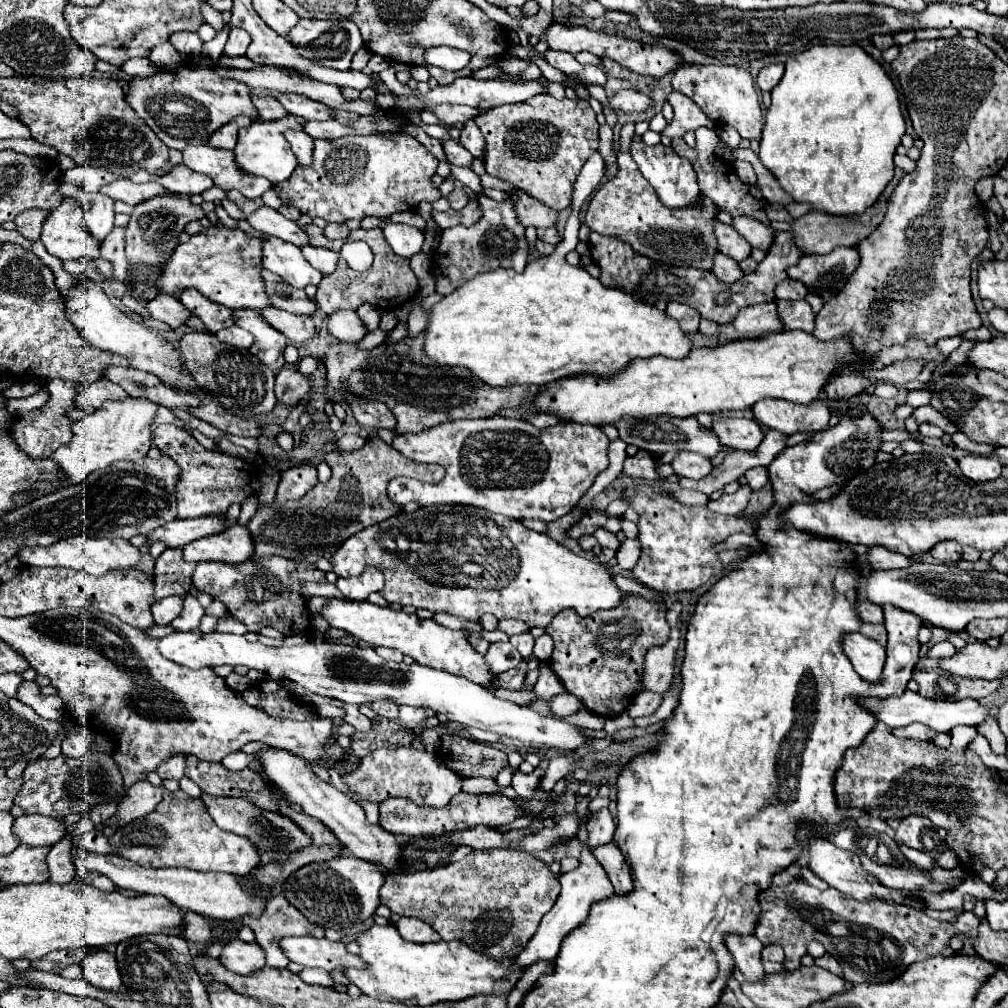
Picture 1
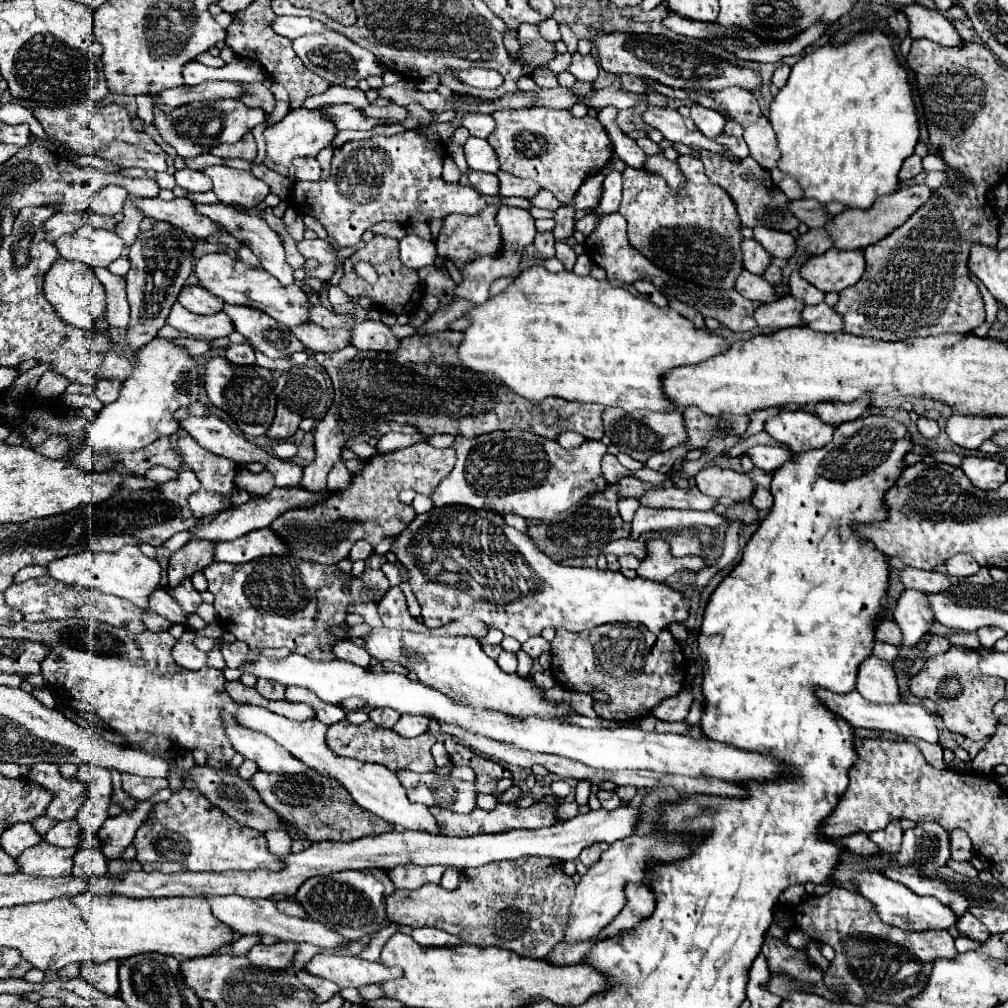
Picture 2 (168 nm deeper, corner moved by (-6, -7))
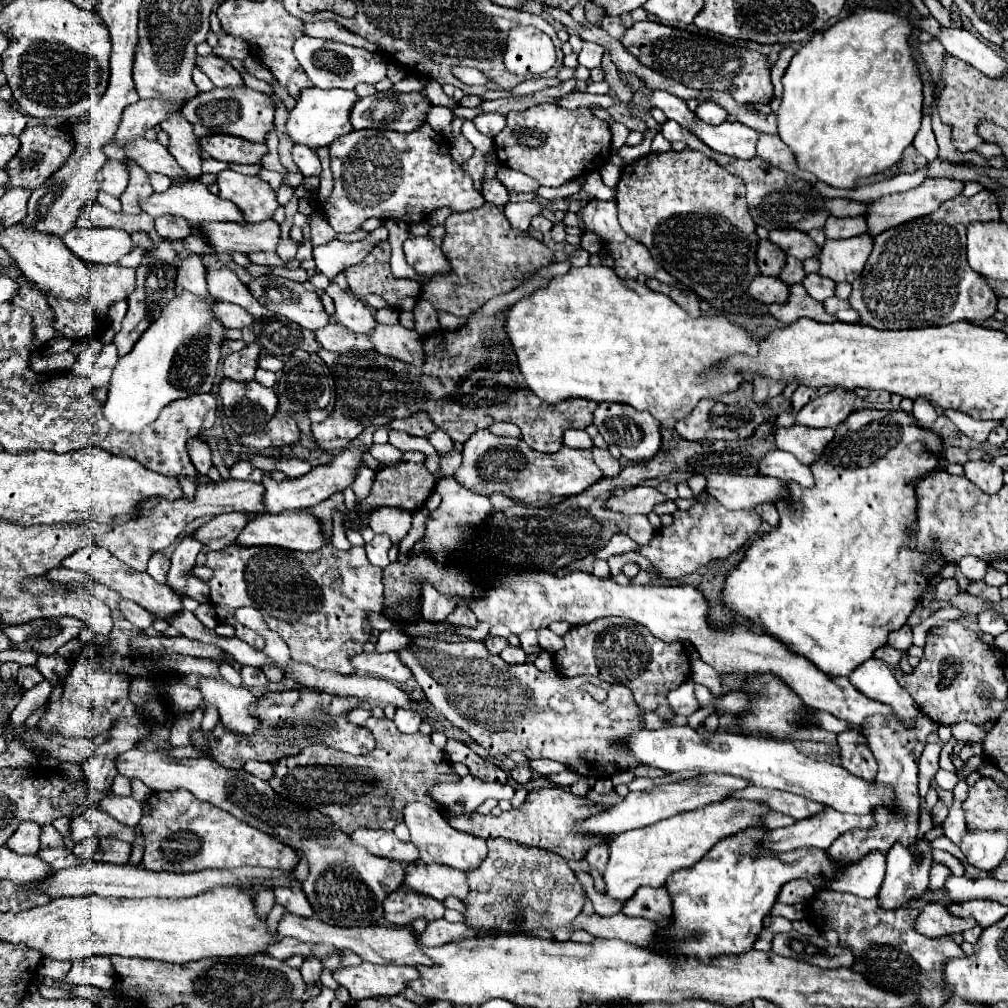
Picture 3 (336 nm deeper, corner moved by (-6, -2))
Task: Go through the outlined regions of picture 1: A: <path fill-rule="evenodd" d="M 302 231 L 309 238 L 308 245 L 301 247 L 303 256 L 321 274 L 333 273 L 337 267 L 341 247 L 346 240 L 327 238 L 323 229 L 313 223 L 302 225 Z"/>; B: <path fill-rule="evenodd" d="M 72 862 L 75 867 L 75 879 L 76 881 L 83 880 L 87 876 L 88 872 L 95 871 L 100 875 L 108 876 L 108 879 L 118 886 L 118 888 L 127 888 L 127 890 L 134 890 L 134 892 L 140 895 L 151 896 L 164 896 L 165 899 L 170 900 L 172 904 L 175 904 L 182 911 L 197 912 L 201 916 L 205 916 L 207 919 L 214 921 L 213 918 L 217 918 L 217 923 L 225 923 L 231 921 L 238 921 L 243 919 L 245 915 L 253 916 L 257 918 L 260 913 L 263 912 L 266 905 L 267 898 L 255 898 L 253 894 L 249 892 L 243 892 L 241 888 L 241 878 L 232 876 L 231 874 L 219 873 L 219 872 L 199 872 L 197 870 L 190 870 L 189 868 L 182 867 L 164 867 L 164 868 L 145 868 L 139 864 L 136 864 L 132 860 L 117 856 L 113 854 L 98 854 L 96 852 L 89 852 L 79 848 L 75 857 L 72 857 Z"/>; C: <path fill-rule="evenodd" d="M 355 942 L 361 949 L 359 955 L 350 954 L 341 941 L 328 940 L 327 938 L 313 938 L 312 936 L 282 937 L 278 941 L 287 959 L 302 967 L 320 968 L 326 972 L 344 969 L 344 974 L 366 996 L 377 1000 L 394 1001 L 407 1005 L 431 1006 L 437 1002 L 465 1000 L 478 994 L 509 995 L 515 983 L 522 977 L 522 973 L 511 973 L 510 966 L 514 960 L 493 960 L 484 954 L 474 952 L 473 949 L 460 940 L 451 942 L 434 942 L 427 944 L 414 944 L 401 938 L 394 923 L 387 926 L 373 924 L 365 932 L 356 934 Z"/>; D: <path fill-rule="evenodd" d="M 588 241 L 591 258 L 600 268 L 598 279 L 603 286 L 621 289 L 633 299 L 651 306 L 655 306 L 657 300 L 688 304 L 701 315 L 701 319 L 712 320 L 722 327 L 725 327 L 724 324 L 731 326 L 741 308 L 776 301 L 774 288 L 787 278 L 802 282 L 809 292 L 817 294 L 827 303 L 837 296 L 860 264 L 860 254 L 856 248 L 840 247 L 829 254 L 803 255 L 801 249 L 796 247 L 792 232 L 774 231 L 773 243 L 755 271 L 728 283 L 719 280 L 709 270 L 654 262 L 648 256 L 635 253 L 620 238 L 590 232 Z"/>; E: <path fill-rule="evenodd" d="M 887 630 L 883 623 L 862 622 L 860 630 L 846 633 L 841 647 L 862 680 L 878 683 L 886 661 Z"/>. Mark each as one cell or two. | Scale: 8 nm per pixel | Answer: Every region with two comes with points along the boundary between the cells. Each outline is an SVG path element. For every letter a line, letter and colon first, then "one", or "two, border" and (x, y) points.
A: two, border (308, 245), (322, 246), (339, 253)
B: one
C: two, border (359, 955), (363, 962), (362, 967), (344, 969)
D: two, border (804, 255), (785, 270), (788, 277)
E: two, border (858, 631), (875, 639), (885, 647)

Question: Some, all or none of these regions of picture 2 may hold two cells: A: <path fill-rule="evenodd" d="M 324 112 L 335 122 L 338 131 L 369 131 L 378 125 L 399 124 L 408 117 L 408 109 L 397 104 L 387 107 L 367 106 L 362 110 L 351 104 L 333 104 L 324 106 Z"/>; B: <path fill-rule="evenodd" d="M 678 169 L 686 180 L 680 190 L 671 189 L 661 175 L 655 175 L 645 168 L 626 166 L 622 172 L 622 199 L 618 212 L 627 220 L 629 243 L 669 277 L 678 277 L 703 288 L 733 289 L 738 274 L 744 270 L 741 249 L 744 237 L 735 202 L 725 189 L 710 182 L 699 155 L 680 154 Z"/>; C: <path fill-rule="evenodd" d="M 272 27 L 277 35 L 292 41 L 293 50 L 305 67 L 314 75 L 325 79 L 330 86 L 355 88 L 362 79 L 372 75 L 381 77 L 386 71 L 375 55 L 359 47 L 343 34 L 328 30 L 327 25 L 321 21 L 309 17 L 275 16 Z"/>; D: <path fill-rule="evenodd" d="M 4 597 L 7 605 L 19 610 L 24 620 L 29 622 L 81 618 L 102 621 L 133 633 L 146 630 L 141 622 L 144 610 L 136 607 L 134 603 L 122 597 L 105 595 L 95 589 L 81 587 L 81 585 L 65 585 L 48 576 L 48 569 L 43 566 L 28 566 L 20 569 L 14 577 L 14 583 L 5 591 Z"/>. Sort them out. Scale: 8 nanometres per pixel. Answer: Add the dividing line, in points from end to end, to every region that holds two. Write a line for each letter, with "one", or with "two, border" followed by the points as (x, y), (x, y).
A: two, border (362, 109), (369, 117), (382, 119), (386, 123)
B: one
C: two, border (328, 30), (320, 33), (305, 34), (292, 41)
D: two, border (47, 576), (36, 576), (14, 582)

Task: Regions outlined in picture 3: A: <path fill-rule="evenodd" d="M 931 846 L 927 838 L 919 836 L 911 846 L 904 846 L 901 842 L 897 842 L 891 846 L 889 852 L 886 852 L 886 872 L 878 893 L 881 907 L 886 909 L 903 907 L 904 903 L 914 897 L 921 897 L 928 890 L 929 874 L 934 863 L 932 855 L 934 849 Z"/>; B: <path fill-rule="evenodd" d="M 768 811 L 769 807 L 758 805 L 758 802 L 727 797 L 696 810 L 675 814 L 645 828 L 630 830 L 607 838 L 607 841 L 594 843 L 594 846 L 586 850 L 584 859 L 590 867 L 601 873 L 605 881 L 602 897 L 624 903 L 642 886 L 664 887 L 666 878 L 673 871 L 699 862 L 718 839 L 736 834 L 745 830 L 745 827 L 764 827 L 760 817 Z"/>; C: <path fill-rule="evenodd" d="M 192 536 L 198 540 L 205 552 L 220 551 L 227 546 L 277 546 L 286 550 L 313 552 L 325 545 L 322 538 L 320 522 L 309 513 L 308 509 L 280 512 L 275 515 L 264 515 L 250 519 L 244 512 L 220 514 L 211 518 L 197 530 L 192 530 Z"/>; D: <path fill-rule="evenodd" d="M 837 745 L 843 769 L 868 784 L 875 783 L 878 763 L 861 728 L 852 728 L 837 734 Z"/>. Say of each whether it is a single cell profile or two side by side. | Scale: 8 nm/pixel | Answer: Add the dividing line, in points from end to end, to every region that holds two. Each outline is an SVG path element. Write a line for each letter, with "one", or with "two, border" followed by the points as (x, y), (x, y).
A: one
B: two, border (607, 841), (608, 858), (601, 873)
C: two, border (251, 520), (238, 532), (232, 541), (233, 544)
D: one

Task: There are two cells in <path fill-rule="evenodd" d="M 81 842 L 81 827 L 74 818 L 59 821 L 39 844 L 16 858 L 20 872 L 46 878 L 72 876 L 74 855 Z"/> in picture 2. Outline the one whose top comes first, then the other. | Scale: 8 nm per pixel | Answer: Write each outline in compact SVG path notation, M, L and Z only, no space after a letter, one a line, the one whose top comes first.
M74 818L59 821L42 836L42 840L56 847L78 850L82 842L81 827Z
M42 840L25 849L16 860L20 872L28 875L46 878L72 876L75 853L73 848L56 847Z

